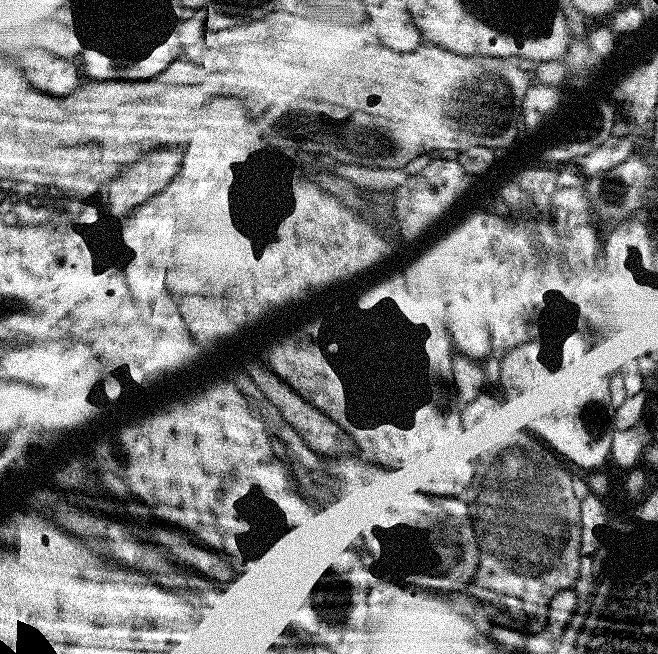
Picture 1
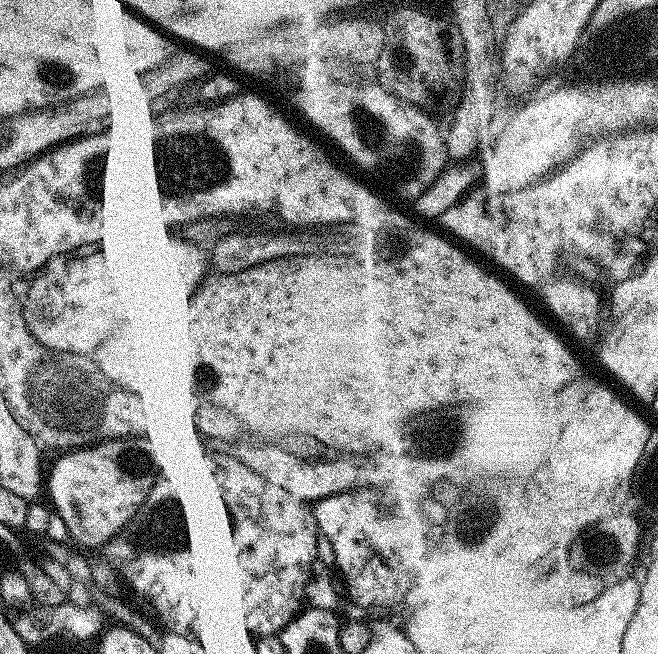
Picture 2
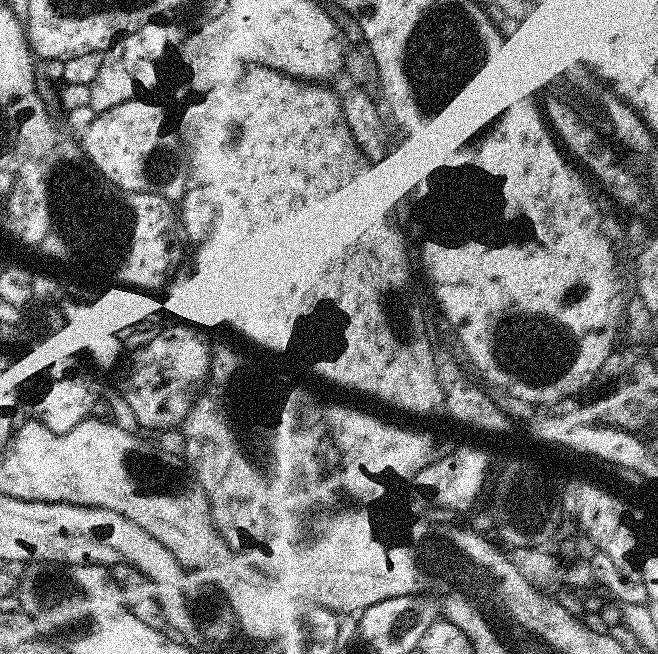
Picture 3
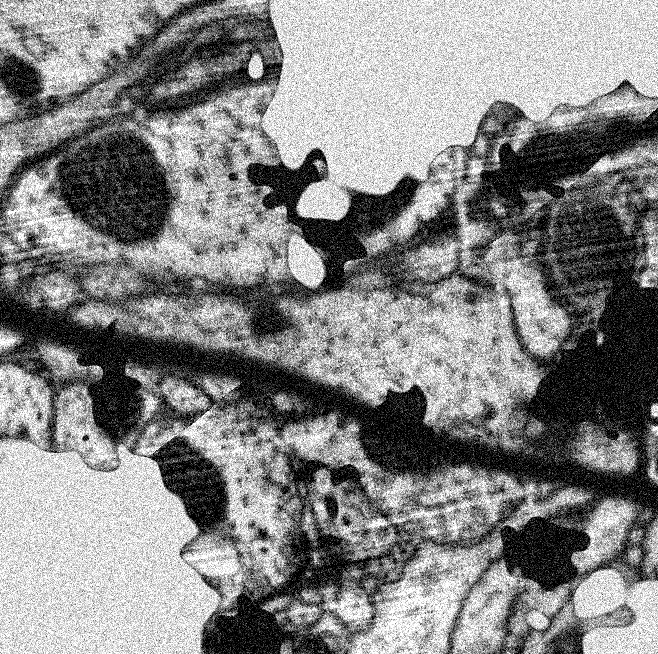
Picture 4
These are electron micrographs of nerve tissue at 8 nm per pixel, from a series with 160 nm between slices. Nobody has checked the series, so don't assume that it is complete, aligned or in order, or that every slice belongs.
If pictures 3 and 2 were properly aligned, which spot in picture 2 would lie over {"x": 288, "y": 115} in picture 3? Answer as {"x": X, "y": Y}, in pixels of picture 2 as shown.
{"x": 195, "y": 314}

